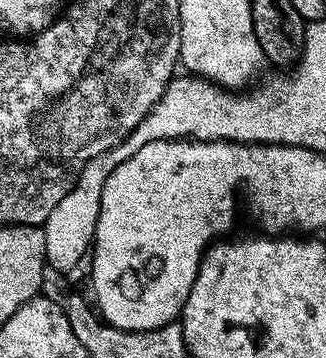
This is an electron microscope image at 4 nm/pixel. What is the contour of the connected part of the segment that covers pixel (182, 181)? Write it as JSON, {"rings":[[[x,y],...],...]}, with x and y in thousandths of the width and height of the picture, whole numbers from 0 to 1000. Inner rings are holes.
{"rings":[[[500,391],[448,397],[408,436],[396,436],[380,453],[365,453],[334,480],[334,492],[316,506],[316,522],[304,539],[304,601],[291,628],[291,673],[273,709],[279,732],[279,810],[291,818],[291,844],[301,874],[316,897],[340,911],[356,911],[368,927],[408,922],[479,922],[485,911],[534,902],[561,874],[561,852],[586,813],[592,782],[610,757],[610,735],[623,726],[623,701],[663,673],[675,659],[693,656],[721,609],[721,587],[709,578],[709,539],[730,534],[733,517],[721,511],[721,475],[518,475],[518,441],[500,425]]]}

